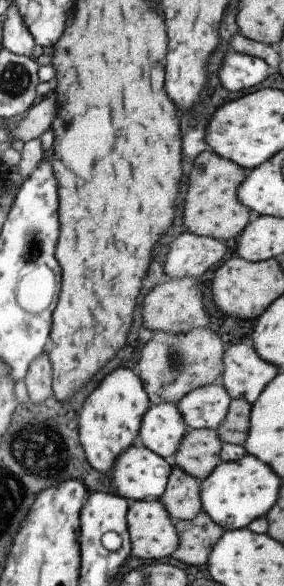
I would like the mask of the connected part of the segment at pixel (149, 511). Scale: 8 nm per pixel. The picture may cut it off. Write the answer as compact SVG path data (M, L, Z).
M160 500L131 503L128 525L132 554L139 559L153 562L169 558L180 545L175 520Z

